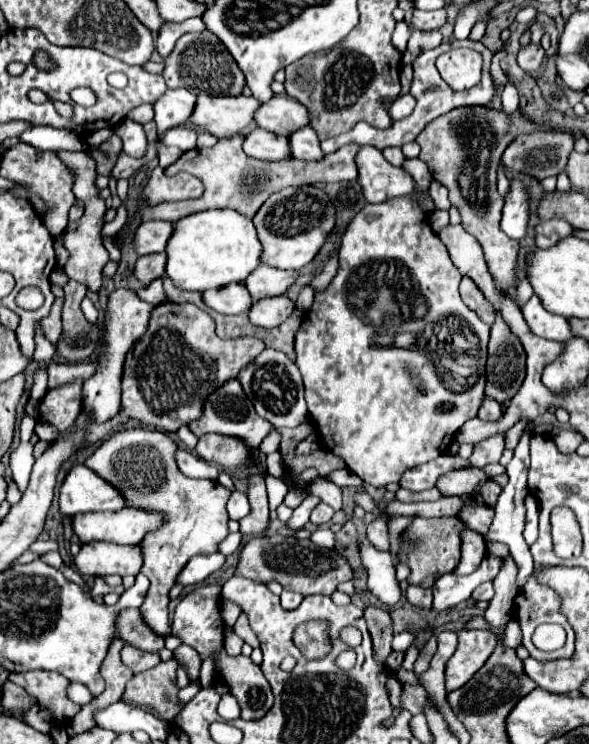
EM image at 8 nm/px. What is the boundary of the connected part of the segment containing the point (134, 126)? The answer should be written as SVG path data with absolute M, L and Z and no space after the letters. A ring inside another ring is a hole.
M125 118L121 124L117 124L115 134L123 140L123 152L133 158L143 158L147 152L147 136L141 128L141 124Z

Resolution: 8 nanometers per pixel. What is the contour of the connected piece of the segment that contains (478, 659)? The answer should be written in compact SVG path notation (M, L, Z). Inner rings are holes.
M459 630L459 646L445 668L447 692L467 684L473 674L487 662L497 646L497 636L485 630Z

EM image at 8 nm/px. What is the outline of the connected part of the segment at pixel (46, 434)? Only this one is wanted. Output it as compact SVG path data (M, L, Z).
M37 424L35 426L35 432L37 432L37 436L41 438L41 440L55 440L55 438L59 438L59 432L57 432L57 428L53 428L51 424Z

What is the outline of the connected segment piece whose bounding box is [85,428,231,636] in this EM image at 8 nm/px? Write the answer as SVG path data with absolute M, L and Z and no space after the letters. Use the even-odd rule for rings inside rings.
M123 428L111 434L111 438L103 440L101 446L85 460L87 468L119 490L119 494L129 504L127 508L145 512L157 510L163 516L163 524L159 529L149 532L139 544L143 554L141 574L145 574L151 582L145 602L139 610L145 624L149 624L149 628L161 636L171 634L167 594L173 588L177 572L181 572L189 556L215 552L217 544L229 534L226 506L231 494L219 482L187 478L177 466L169 466L171 470L165 476L165 452L173 454L173 458L177 454L177 444L167 434L149 428Z

